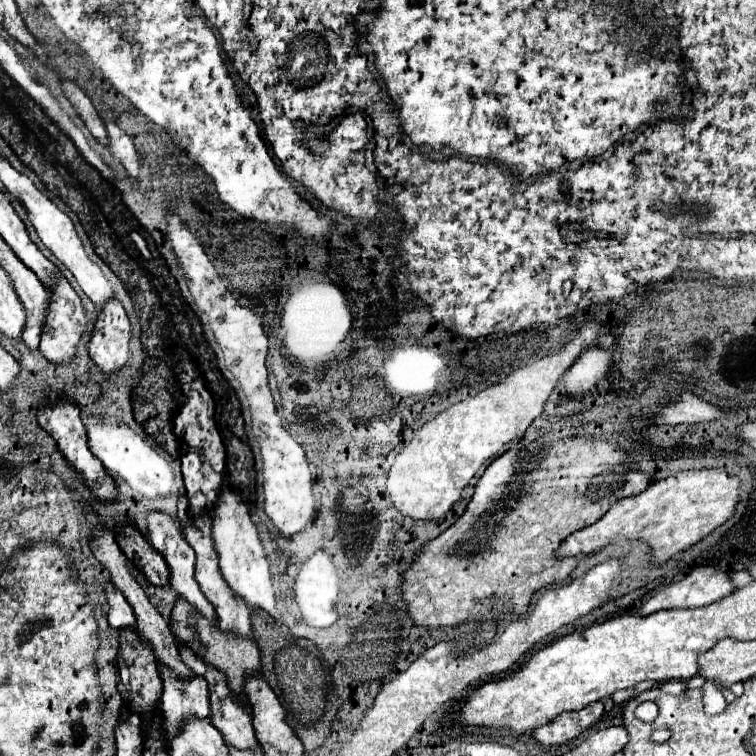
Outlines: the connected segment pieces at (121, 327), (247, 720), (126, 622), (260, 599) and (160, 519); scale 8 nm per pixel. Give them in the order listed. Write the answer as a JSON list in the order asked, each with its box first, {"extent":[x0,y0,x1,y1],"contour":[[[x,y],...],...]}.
[{"extent":[89,300,131,378],"contour":[[[109,300],[99,312],[95,332],[89,342],[89,354],[99,370],[113,378],[131,362],[131,322],[117,300]]]},{"extent":[201,666,261,750],"contour":[[[203,666],[201,676],[209,684],[209,700],[211,700],[211,724],[221,732],[225,744],[229,748],[239,750],[261,750],[261,744],[255,738],[251,716],[235,696],[231,696],[227,688],[225,676],[211,666]]]},{"extent":[107,584,135,628],"contour":[[[107,584],[107,602],[109,602],[109,624],[113,628],[135,628],[135,614],[133,608],[127,604],[125,596]]]},{"extent":[213,486,283,624],"contour":[[[223,486],[223,492],[219,496],[217,508],[213,510],[213,540],[215,540],[215,550],[219,554],[219,568],[233,590],[235,596],[245,600],[249,610],[265,610],[277,624],[283,624],[281,614],[275,606],[275,592],[273,592],[273,578],[269,572],[269,564],[259,540],[259,532],[249,516],[247,504],[241,500],[241,496],[229,486]]]},{"extent":[149,512,215,620],"contour":[[[151,512],[149,514],[149,542],[151,546],[165,558],[167,566],[169,566],[169,572],[171,572],[171,588],[177,592],[179,598],[187,600],[203,618],[207,620],[215,620],[215,610],[211,606],[211,602],[203,596],[195,576],[193,576],[193,570],[195,570],[195,552],[189,548],[179,524],[175,520],[171,520],[167,514],[159,514],[159,512]]]}]

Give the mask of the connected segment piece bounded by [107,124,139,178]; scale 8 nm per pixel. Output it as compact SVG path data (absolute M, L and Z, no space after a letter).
M107 124L107 134L109 134L111 154L125 166L125 170L131 178L137 178L139 176L139 158L137 158L131 138L123 130L119 130L115 124Z

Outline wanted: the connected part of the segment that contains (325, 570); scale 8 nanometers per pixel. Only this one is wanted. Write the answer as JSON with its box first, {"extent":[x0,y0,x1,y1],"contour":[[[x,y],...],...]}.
{"extent":[295,550,339,628],"contour":[[[319,550],[315,552],[299,570],[295,580],[295,600],[301,608],[305,624],[313,628],[327,628],[337,620],[337,594],[339,594],[339,576],[331,558]]]}

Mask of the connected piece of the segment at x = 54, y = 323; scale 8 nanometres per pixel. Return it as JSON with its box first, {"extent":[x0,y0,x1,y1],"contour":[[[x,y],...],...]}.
{"extent":[39,276,87,366],"contour":[[[59,276],[59,284],[57,284],[55,292],[51,294],[51,304],[47,310],[47,320],[45,320],[45,328],[43,328],[43,336],[41,336],[41,346],[39,346],[41,354],[55,366],[75,364],[77,344],[85,332],[85,326],[87,326],[87,318],[85,318],[85,310],[83,310],[79,296],[69,286],[69,282],[63,276]]]}

